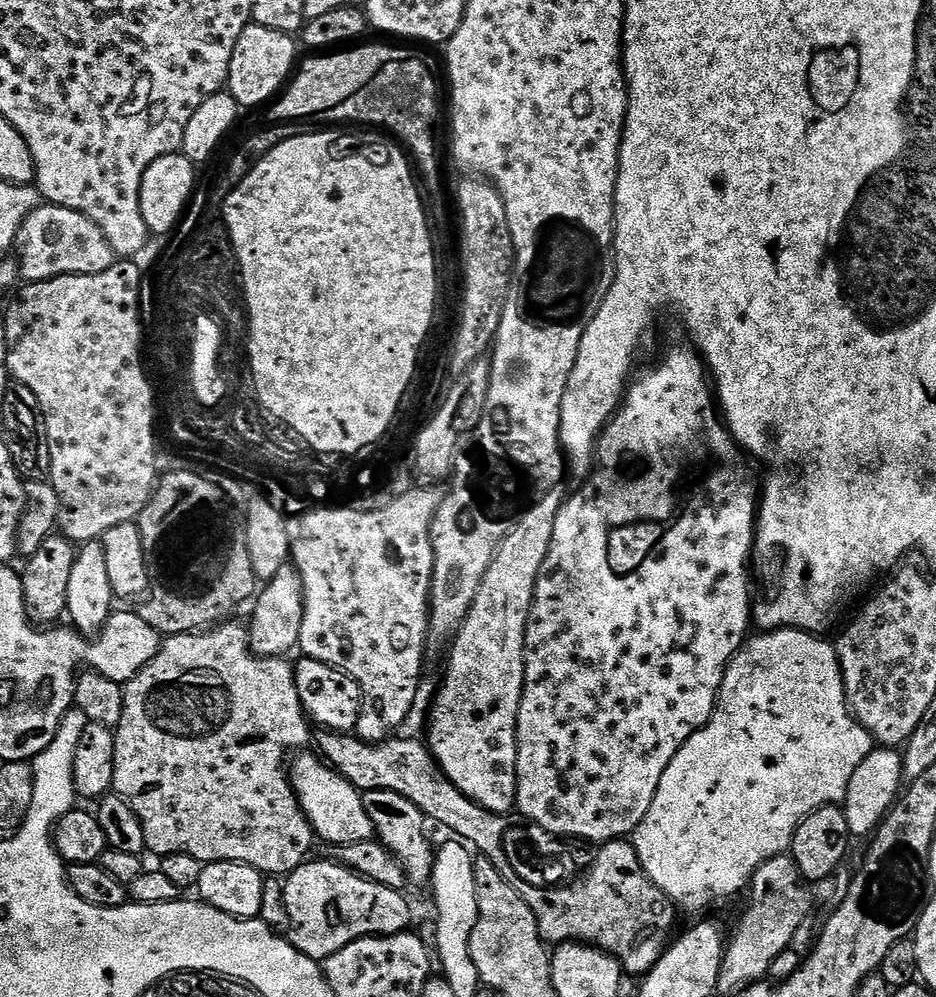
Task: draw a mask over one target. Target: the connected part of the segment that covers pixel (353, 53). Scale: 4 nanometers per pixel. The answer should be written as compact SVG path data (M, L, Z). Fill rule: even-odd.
M363 44L349 47L347 50L336 50L331 54L313 55L316 57L305 64L303 61L291 77L290 83L283 89L282 95L271 105L273 121L297 122L296 120L304 120L307 116L316 116L319 112L328 112L347 100L348 103L355 101L356 88L360 88L360 84L364 84L364 80L368 80L368 76L372 76L372 72L376 72L376 68L384 64L384 60L400 56L400 46ZM348 50L349 52L344 52Z

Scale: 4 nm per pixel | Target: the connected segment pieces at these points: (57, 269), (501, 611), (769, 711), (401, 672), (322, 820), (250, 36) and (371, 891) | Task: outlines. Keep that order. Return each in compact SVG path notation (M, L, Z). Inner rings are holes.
M50 203L35 208L30 214L30 218L26 218L26 222L22 222L16 235L14 256L17 256L15 259L18 261L19 275L28 282L53 280L59 276L102 274L102 270L110 270L110 266L117 263L118 260L116 251L112 249L110 242L106 242L106 236L102 234L102 230L98 230L98 226L94 226L94 222L90 222L90 218L69 208Z
M556 494L545 496L539 504L535 504L522 517L518 522L518 526L514 526L514 530L508 534L508 537L496 549L496 555L493 556L486 574L478 586L478 594L474 598L466 618L460 624L459 632L451 641L452 657L448 660L448 673L445 674L444 685L441 686L440 693L437 694L436 701L432 704L432 717L428 720L426 743L428 751L432 753L432 757L435 758L440 769L444 771L445 776L448 777L448 780L455 788L462 790L462 794L466 794L474 803L482 805L483 808L491 812L508 814L508 811L513 811L516 808L516 719L518 718L518 706L522 702L522 690L524 689L524 635L526 634L526 626L532 609L534 586L538 582L538 574L546 562L546 554L550 550L550 542L554 538L554 518L558 514L561 503L561 497L556 497Z
M797 628L764 630L759 634L749 635L735 658L728 663L728 669L722 678L722 686L716 694L716 708L712 711L708 724L705 728L698 729L685 742L682 750L674 754L674 762L666 766L666 774L662 774L662 782L658 782L658 794L654 794L654 802L650 802L650 810L632 833L630 842L638 854L638 862L642 862L642 870L681 913L704 912L711 904L716 904L719 900L728 900L731 896L738 895L743 888L745 891L753 874L767 860L783 856L791 849L796 828L805 818L819 808L843 805L846 790L850 786L850 778L854 778L854 770L858 770L858 766L862 766L864 759L871 754L874 747L872 735L859 724L848 706L835 643L831 639L824 639L828 638Z
M415 486L402 494L392 505L373 512L359 512L350 506L317 507L309 511L300 521L300 537L295 537L290 548L291 563L296 565L304 587L304 613L302 614L302 634L300 635L299 651L307 659L326 662L326 666L334 666L345 672L358 686L364 695L362 714L358 718L355 735L367 744L380 744L389 739L408 720L412 707L416 704L416 695L420 692L420 671L424 668L424 652L428 639L428 597L432 591L432 575L434 574L434 550L432 549L432 520L436 517L438 496L432 492L424 492L423 487Z
M304 750L291 761L290 779L292 789L300 800L306 818L312 823L312 831L331 846L353 844L373 839L374 829L370 814L364 809L364 797L347 778L329 766L319 755Z
M254 23L248 24L246 30L242 30L238 37L238 46L234 46L234 58L230 58L226 85L228 95L236 99L241 109L256 108L264 103L267 105L289 83L298 64L296 44L292 40L295 39L287 32L270 30Z
M335 859L314 860L289 872L283 881L288 911L286 938L299 952L322 962L327 956L338 954L352 940L363 936L393 936L409 927L412 912L404 892L378 886L378 882L370 882L337 864Z

